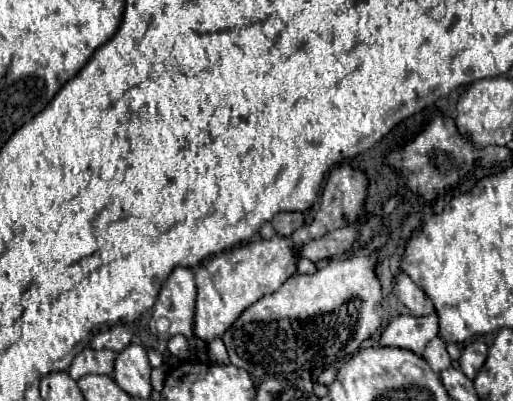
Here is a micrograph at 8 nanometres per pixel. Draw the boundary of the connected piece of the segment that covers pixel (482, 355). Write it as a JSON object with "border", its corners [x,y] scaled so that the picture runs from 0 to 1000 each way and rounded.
{"border":[[[920,853],[920,858],[912,858],[912,863],[901,873],[897,918],[901,918],[901,928],[904,928],[916,948],[924,948],[928,933],[932,933],[932,923],[943,913],[943,903],[947,903],[947,878],[951,878],[951,868],[947,868],[943,853]]]}

